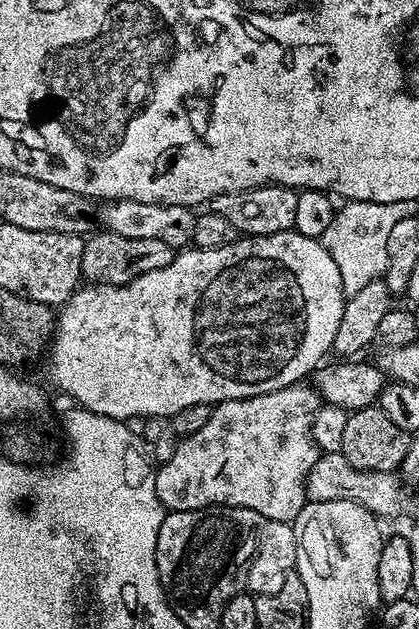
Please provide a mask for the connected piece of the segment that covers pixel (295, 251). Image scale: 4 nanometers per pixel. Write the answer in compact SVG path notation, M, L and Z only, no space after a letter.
M294 231L290 233L274 233L273 235L265 235L264 237L248 237L240 236L239 240L234 241L231 245L225 247L217 247L216 249L196 249L194 247L184 248L182 251L176 252L173 263L169 263L165 267L161 267L157 271L149 271L140 277L134 277L129 283L124 285L96 285L94 283L84 284L75 290L75 293L65 302L58 310L53 336L49 341L49 350L51 349L51 381L63 393L68 393L72 397L76 406L93 411L97 415L105 415L109 419L117 419L124 423L130 422L130 417L139 417L138 419L146 419L149 417L169 417L177 411L181 411L184 407L193 407L193 403L205 403L212 407L221 401L235 401L239 397L256 397L262 393L272 393L278 389L284 389L290 385L300 384L304 379L310 378L324 364L326 353L332 352L331 344L337 335L337 326L341 323L341 315L343 314L343 303L345 294L343 292L343 284L341 283L341 271L337 271L337 263L333 263L333 255L329 255L329 251L324 247L322 240L306 237Z

